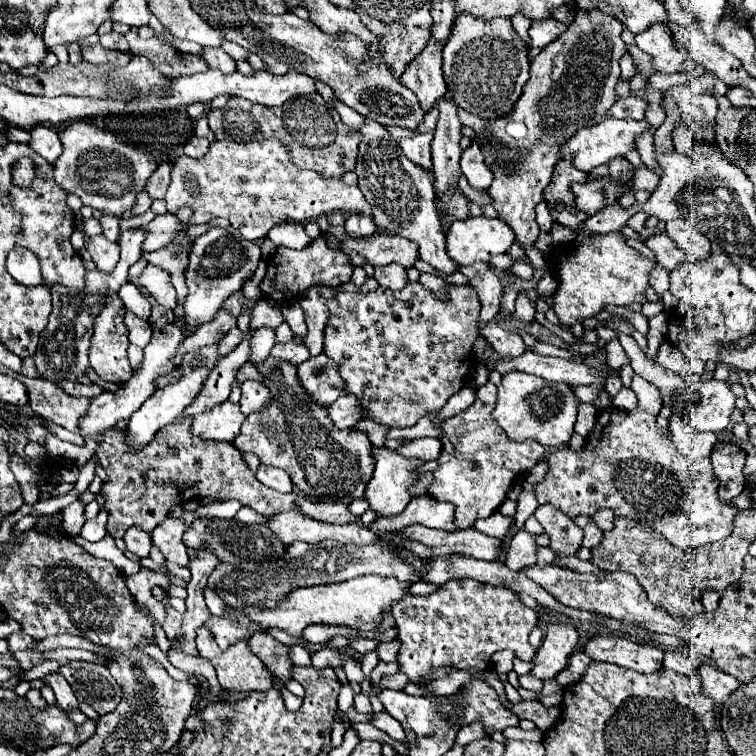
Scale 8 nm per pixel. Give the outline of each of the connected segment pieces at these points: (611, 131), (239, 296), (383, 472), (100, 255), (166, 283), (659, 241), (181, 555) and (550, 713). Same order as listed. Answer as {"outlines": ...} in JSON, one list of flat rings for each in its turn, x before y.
{"outlines":[[[606,118,598,126,586,126,584,130,578,130,570,140,568,146,560,152,560,156,572,154,574,166,582,172,590,172,592,168,600,164,608,164,612,158,626,156,628,150,636,150,636,138,650,130,650,124,646,120,618,120,618,118]],[[238,290,236,294,232,294,226,302,224,302,224,310,228,310,234,318,238,318,240,316,240,312,244,310,244,302,246,302,246,296,244,296,244,292,242,290]],[[374,448,372,454,376,458,376,470,374,470,372,480,366,486,364,500,370,504,370,510,374,510,378,518,398,516,406,508,406,504,412,500,412,496,408,494,408,488,418,480,418,474,414,472,416,468,422,466,422,462,398,456,394,450,388,450,388,448]],[[104,236,88,238,84,242,84,248,96,262,98,270,112,270,112,266,116,266,116,262,118,262,118,244,106,240]],[[148,264,138,278,132,278,132,284,140,290,146,290,160,306,176,308,176,290,166,270,160,270]],[[666,234,648,238,646,246,656,252,658,264,664,266,666,270,674,270,676,266,680,266,682,262,688,260,688,254,684,254,684,250,680,250,680,246,676,246,676,242,672,242]],[[168,516,164,524,152,530,152,542,158,546,158,550,164,554,168,562,188,566,190,558,182,542,182,534,184,534,184,526,180,526,180,520]],[[530,700,512,704,512,712,516,712,518,718,532,720,540,732,546,732,560,716,560,710,556,706,546,708,542,702,530,702]]]}

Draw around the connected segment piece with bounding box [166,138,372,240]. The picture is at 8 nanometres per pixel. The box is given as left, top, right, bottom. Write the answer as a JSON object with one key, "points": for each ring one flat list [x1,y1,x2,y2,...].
{"points":[[266,138,260,142,248,142,248,144,222,140,222,142,214,142,210,146,210,152,200,160,180,156,172,168,172,184,166,192,166,200,168,200,168,212,172,214,182,206,192,208,194,210,192,224,206,224,214,218,226,218,236,230,240,230,240,234,246,240,264,238,270,232,270,228,276,226,276,222,290,222,290,220,308,222,312,218,318,218,322,214,332,214,332,212,372,216,370,206,358,186,348,186,342,182,342,178,328,180,314,170,296,168,288,158,288,148,284,148,284,144,278,138]]}

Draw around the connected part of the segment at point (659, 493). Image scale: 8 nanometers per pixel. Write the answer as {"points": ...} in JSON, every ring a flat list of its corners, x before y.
{"points":[[634,376,632,388,638,396,636,410,626,412,618,408,608,408,598,412,594,428,590,430,582,450,570,450,568,446,562,446,560,450,548,456,546,462,550,470,546,478,536,486,538,504,540,506,552,504,570,518,576,518,580,514,594,516,600,508,610,508,616,516,632,518,642,526,650,526,662,532,670,544,682,550,726,538,732,532,732,520,736,516,736,510,732,504,722,504,718,500,720,482,712,470,710,460,708,458,690,460,682,456,670,440,660,436,656,426,656,410,660,410,660,394,656,386,644,382,644,378,640,376]]}

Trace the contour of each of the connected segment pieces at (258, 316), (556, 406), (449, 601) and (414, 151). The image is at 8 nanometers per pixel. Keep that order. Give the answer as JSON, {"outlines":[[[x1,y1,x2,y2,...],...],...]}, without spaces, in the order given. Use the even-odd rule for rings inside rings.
{"outlines":[[[262,298,252,314,250,314,250,330,258,330,258,328,276,328,282,322,282,314,280,308,272,302]],[[508,372,502,376,502,384,498,386,498,402,496,402,496,408,492,410,492,418,498,422,498,426,506,432,510,440,514,442,534,440,546,448,546,446,560,446,570,440,570,436,574,434,576,406,578,406,578,398,572,394,568,384,548,382,544,378,538,378,526,372]],[[472,578,448,580,428,596,404,596,394,602,392,614,402,642,398,652,400,672,420,686,426,686,432,680,432,672,440,666,486,672,492,654,498,650,508,648,526,662,532,662,536,654,528,642,530,630,538,624,536,612,524,606,518,594,508,588,496,588]],[[416,134,412,138,400,140,400,148,410,162,424,170,432,170,432,156,430,156,430,142,432,134]]]}

